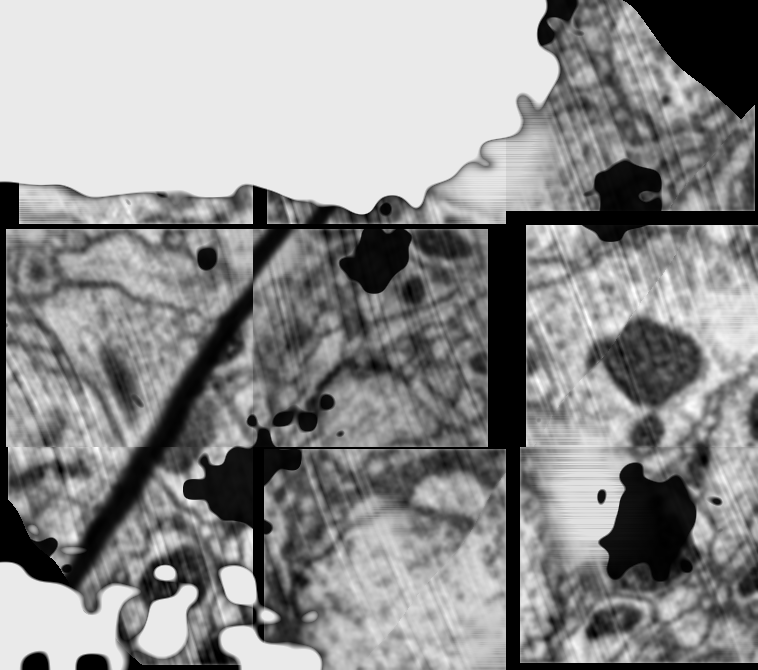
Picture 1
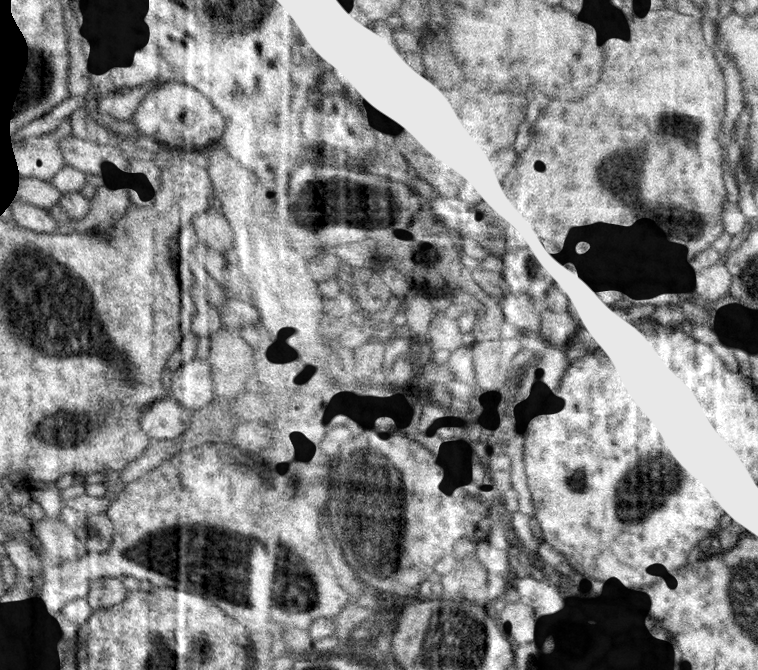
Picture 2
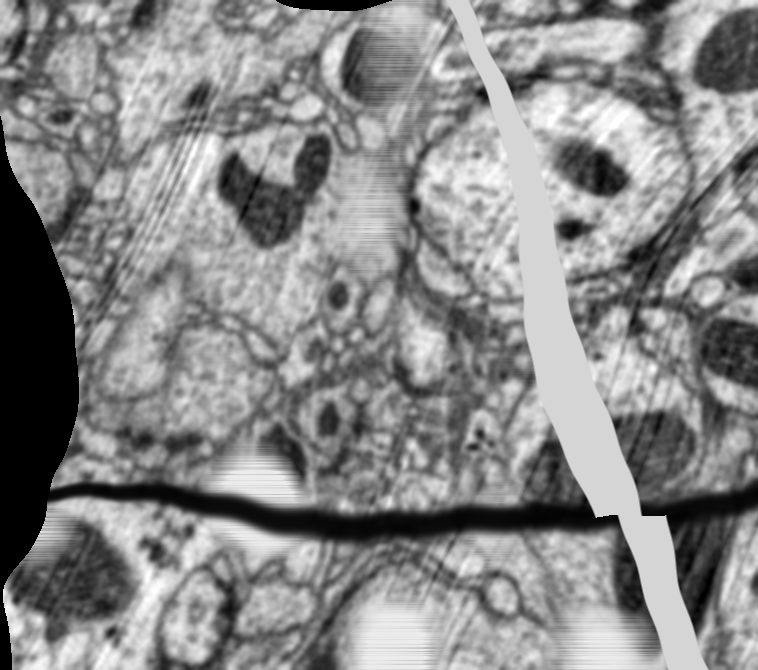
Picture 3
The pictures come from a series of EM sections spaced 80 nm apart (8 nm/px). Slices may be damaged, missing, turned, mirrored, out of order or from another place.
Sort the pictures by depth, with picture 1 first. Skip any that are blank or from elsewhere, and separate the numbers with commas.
1, 3, 2

